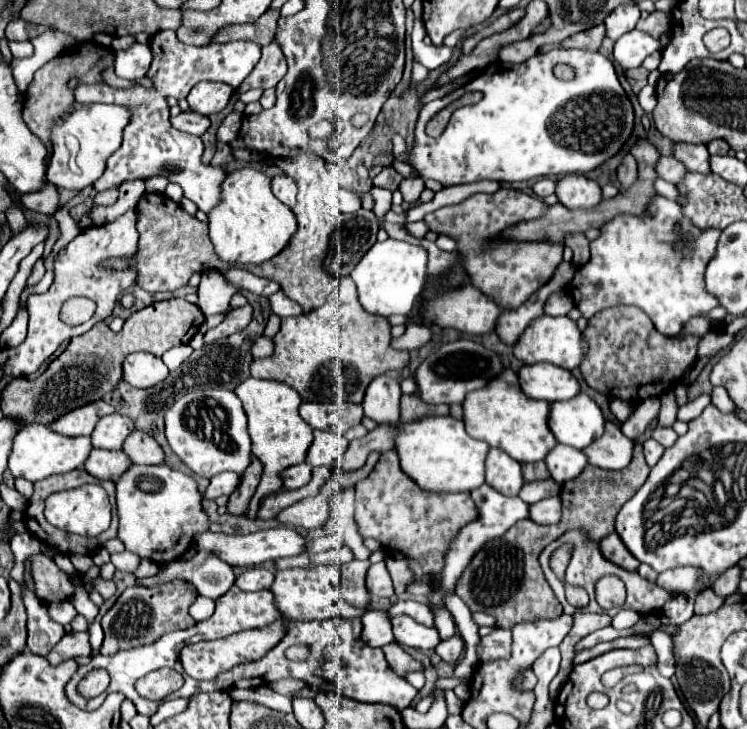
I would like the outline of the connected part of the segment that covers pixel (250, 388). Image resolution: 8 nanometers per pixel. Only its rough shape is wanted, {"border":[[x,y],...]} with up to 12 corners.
{"border":[[247,378],[235,388],[263,464],[255,496],[281,490],[305,462],[311,428],[287,384]]}

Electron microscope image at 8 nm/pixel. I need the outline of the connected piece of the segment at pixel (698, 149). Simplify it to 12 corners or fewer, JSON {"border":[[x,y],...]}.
{"border":[[673,144],[689,172],[711,172],[705,144]]}

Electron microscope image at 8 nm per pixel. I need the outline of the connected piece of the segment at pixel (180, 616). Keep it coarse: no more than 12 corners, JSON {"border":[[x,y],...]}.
{"border":[[187,580],[127,588],[101,620],[101,652],[191,628]]}

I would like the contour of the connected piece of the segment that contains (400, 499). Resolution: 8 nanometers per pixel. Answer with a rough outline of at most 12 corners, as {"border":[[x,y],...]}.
{"border":[[381,454],[357,484],[363,538],[441,572],[457,532],[477,520],[469,492],[421,490]]}

